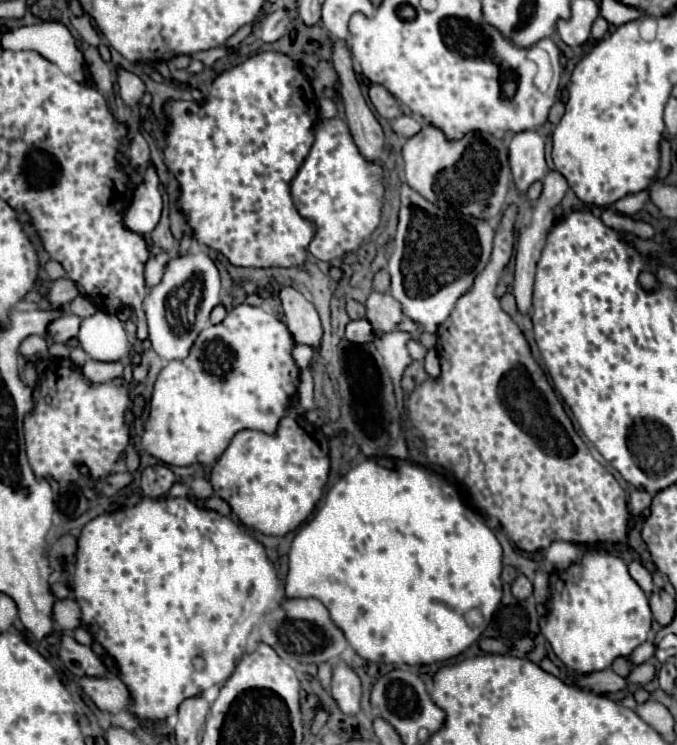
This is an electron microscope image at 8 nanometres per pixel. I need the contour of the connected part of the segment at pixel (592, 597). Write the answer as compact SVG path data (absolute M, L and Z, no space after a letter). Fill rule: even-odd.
M589 550L579 556L565 572L561 572L563 582L553 584L551 610L541 618L541 632L549 640L557 658L577 674L591 674L605 670L619 656L629 656L637 646L641 646L651 630L651 610L645 592L629 576L627 564L609 552Z

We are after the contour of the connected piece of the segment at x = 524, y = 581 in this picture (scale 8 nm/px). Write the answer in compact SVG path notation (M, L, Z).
M519 574L517 580L511 584L511 592L513 592L515 598L525 600L525 598L529 598L533 594L533 584L531 584L531 580L527 576Z

